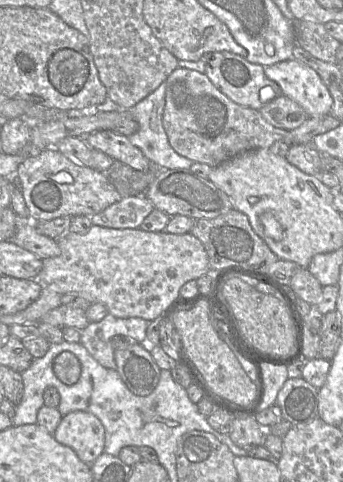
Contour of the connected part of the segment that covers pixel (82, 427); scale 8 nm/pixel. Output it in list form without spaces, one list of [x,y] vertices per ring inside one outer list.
[[[73,411],[63,416],[53,436],[57,442],[71,448],[78,458],[89,466],[92,466],[95,460],[104,452],[104,426],[94,414],[87,411]]]

